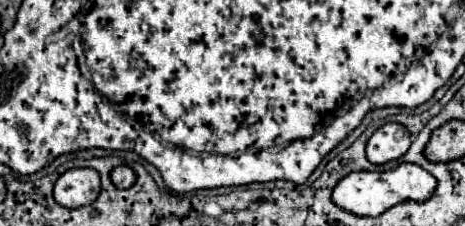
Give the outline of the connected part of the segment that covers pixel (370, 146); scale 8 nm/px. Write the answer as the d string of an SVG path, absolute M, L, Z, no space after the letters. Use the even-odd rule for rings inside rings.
M387 123L379 127L367 141L367 159L371 163L387 163L403 157L411 145L411 135L401 123Z

